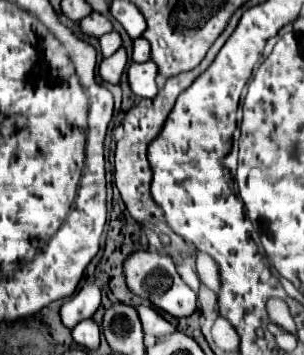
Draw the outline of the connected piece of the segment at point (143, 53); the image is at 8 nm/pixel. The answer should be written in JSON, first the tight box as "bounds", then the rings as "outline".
{"bounds":[133,38,151,62],"outline":[[[137,38],[133,42],[133,60],[135,62],[147,62],[149,60],[149,54],[151,54],[151,46],[145,38]]]}

